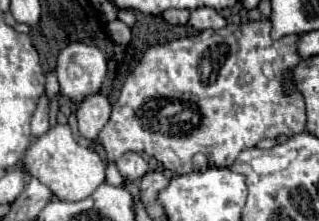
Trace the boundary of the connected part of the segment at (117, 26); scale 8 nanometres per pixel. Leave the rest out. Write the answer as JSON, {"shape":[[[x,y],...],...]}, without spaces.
{"shape":[[[115,20],[109,24],[109,36],[115,44],[127,46],[131,42],[131,28],[127,24],[123,24],[121,20]]]}

